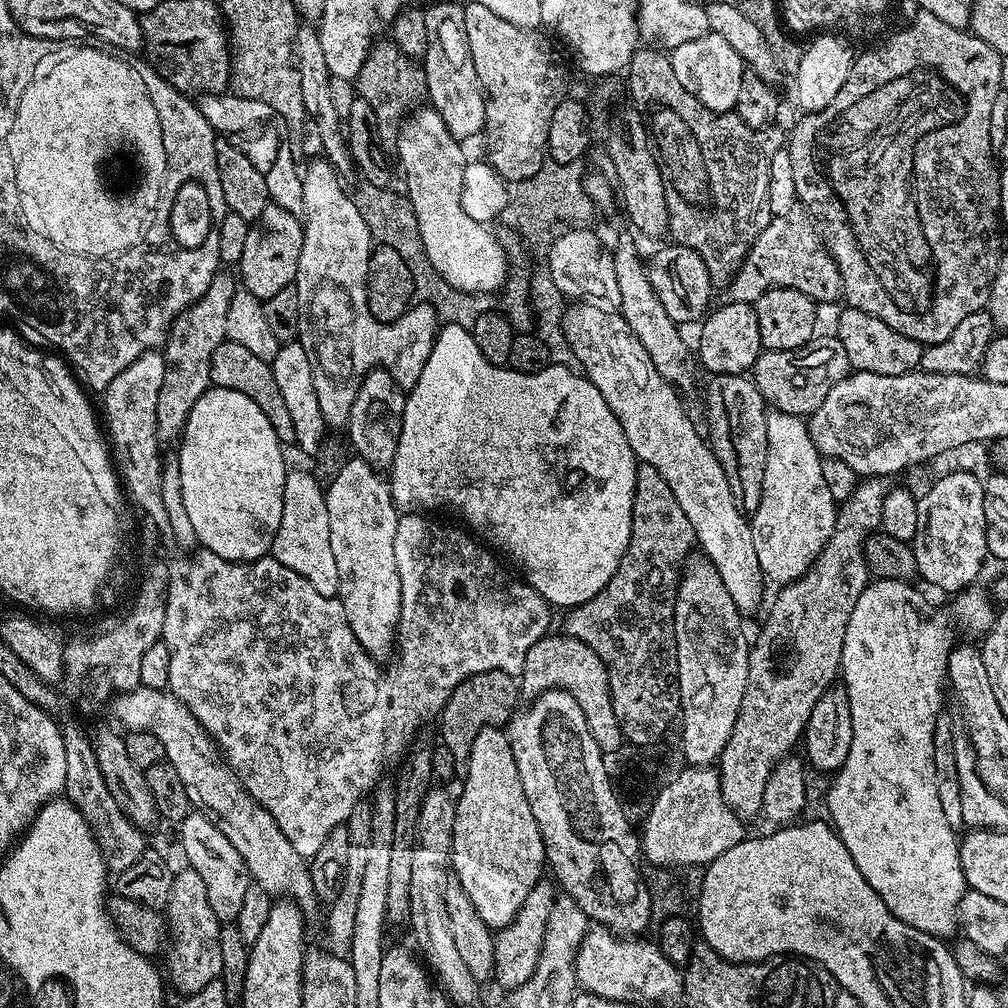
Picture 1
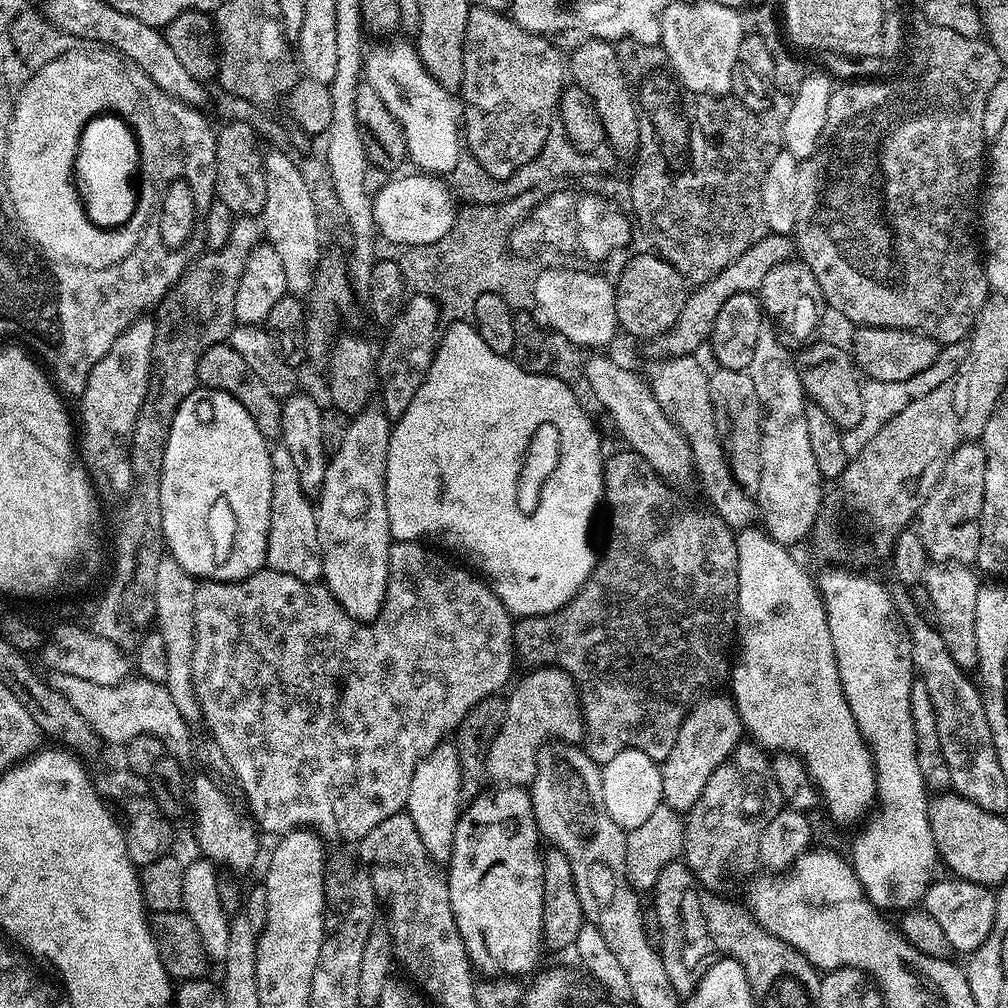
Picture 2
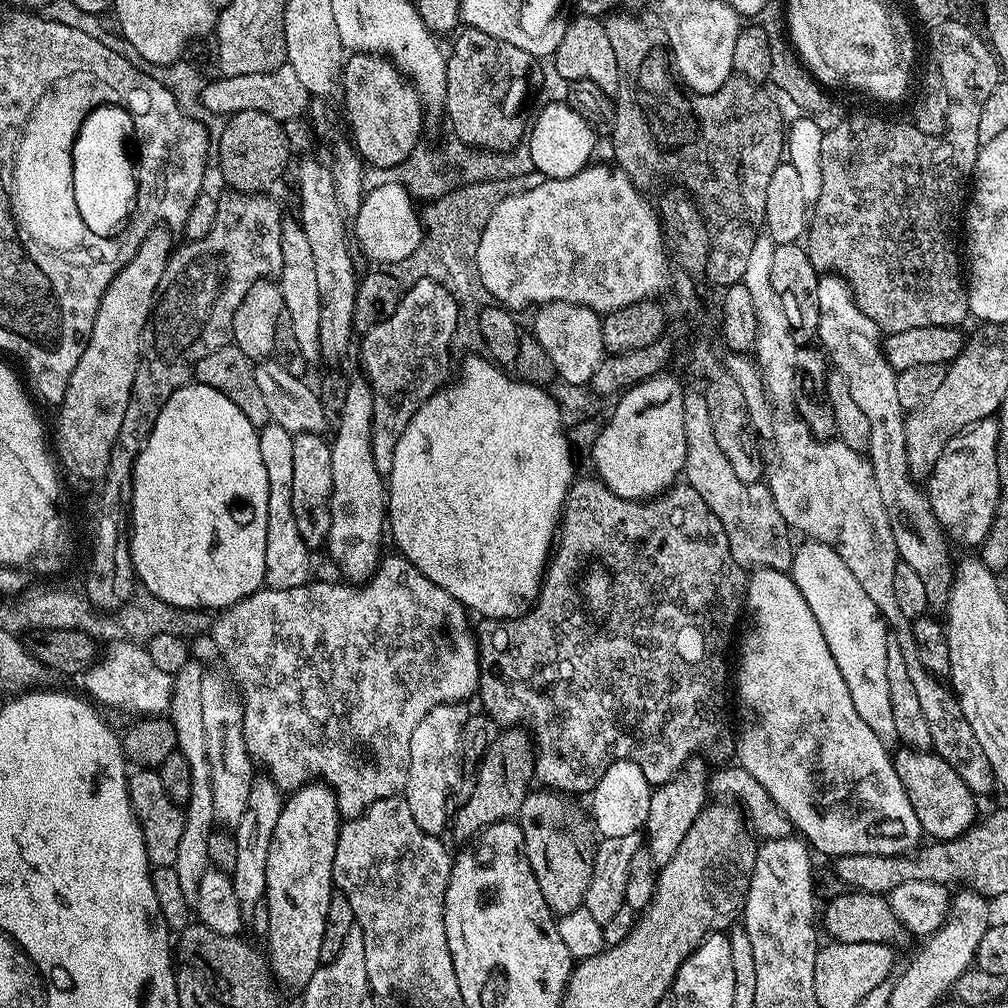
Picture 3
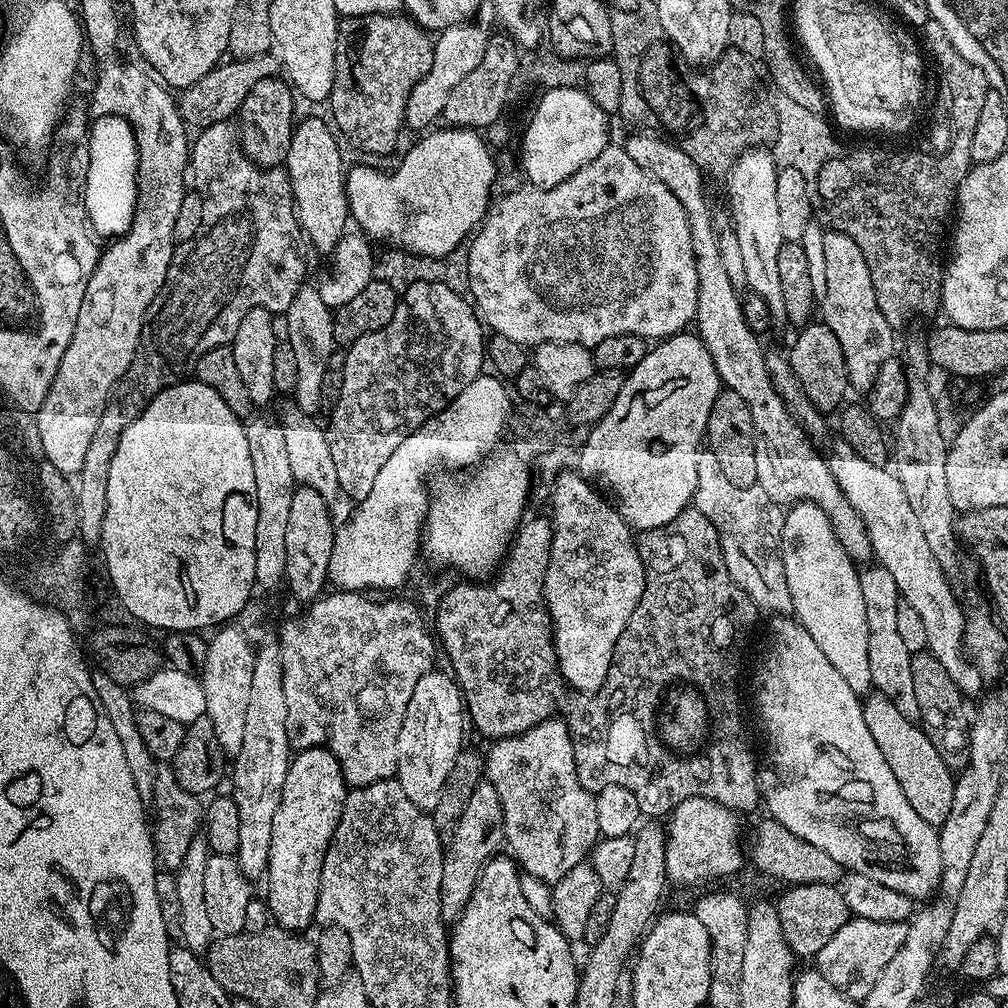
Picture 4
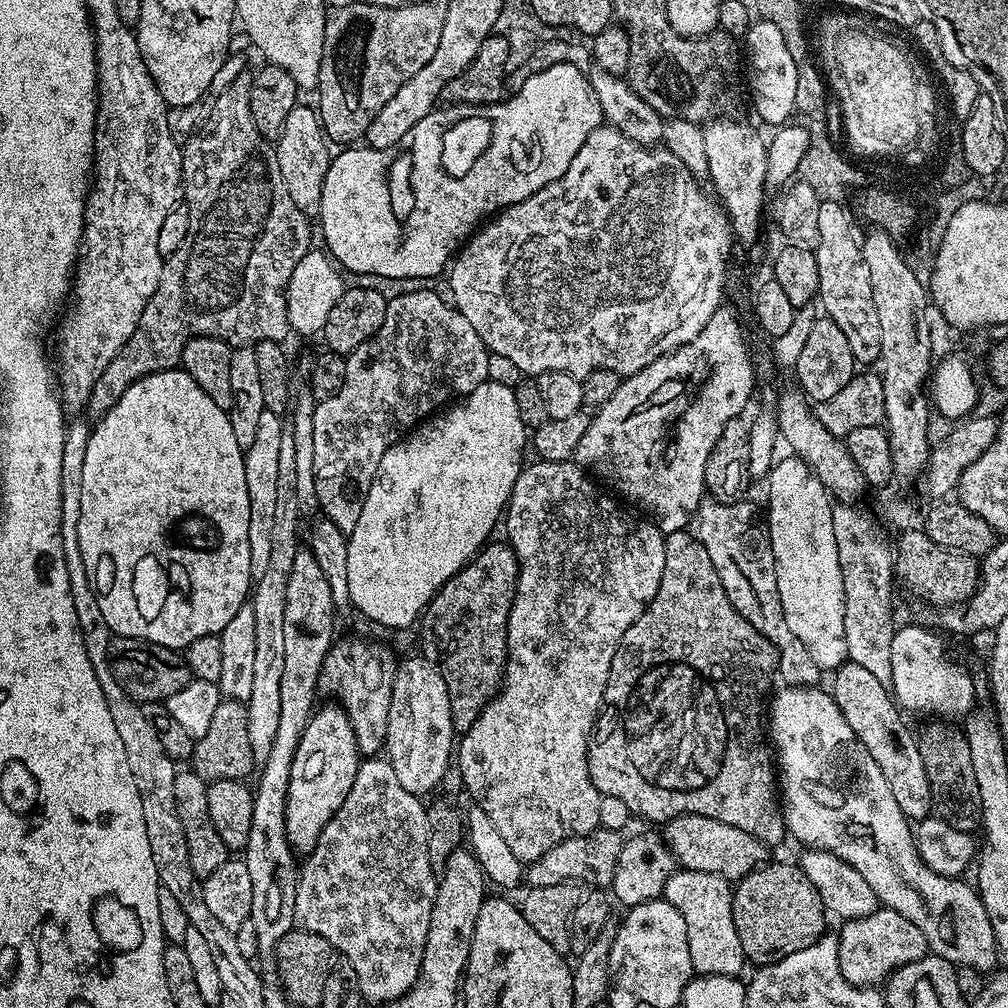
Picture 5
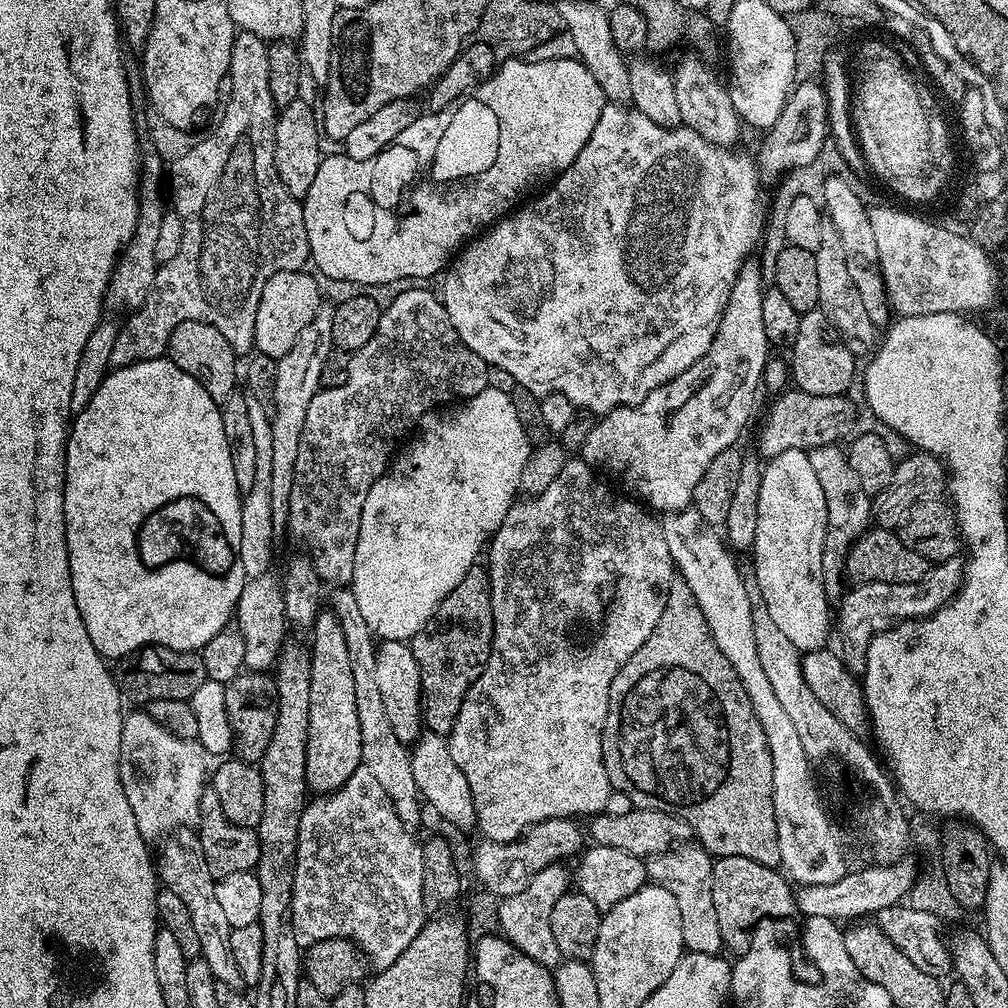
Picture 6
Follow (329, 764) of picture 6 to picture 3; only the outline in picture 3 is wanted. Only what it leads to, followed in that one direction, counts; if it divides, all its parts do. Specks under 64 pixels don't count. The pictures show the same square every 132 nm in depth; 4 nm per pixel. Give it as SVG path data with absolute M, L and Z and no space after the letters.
M309 782L296 789L283 801L274 838L270 838L270 854L266 858L265 897L269 902L270 924L266 935L266 955L273 977L281 985L296 990L304 989L322 963L322 934L326 930L330 898L334 895L332 863L342 817L336 808L336 795L323 782Z

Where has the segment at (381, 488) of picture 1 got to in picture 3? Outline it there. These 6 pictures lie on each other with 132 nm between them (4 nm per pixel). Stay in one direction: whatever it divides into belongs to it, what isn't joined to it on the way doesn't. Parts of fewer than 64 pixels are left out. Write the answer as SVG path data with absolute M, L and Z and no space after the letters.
M349 379L346 390L346 406L342 406L342 418L335 425L336 440L332 445L332 497L330 502L330 534L326 545L331 563L335 564L339 575L348 582L366 582L372 577L377 564L382 559L380 543L386 540L386 480L374 466L372 453L372 415L374 398L367 379Z

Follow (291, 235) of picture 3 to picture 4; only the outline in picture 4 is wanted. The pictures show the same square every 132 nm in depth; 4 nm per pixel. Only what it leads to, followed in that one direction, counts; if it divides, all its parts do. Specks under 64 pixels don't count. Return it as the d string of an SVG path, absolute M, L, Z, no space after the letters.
M312 284L300 286L284 313L290 346L293 347L294 358L297 359L298 385L294 390L295 407L305 415L315 415L315 411L323 405L322 376L325 374L326 362L336 351L333 315L333 311L324 304L318 288Z

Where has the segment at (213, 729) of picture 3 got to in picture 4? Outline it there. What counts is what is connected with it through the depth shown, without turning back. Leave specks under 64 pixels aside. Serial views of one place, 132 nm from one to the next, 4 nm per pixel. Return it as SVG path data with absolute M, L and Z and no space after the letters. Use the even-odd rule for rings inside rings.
M224 626L211 633L202 669L202 683L206 690L206 715L214 726L218 746L225 757L235 758L242 750L246 730L246 706L250 703L250 678L254 678L253 641L248 641L245 629ZM213 635L213 636L212 636Z

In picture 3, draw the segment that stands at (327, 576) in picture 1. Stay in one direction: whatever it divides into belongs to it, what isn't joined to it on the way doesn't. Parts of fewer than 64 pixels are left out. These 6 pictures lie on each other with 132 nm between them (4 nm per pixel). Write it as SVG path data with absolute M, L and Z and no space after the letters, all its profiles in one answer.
M269 422L264 428L259 429L258 451L262 453L262 462L266 465L266 482L270 486L270 498L266 502L266 574L265 585L278 590L290 590L309 583L308 556L310 549L306 542L302 542L302 534L298 534L298 526L294 523L294 442L293 433L282 430L282 426Z

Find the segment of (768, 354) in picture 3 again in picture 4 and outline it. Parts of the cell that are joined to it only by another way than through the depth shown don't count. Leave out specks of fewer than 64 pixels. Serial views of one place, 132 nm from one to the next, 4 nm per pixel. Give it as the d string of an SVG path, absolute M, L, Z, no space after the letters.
M752 146L737 156L731 168L726 173L728 179L728 204L732 207L730 227L738 238L738 247L742 253L742 266L746 269L744 283L748 292L758 294L768 307L768 315L773 321L786 321L786 306L782 302L782 277L778 275L778 250L786 241L782 238L782 226L778 215L778 182L776 166L771 151L760 146Z

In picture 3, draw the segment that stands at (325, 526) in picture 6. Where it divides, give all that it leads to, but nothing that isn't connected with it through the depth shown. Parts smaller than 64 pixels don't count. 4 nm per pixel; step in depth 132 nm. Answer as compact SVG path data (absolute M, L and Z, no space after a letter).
M422 279L401 295L398 310L394 310L386 322L363 333L360 360L364 363L363 375L374 398L372 453L374 466L382 474L390 470L394 446L398 446L398 438L402 438L402 430L406 430L410 418L449 383L453 371L452 339L460 324L460 312L461 305L446 286Z

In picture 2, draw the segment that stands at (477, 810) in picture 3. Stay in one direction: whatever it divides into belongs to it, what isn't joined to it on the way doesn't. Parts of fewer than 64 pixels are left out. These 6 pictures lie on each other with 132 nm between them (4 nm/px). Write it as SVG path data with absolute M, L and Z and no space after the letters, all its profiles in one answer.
M536 666L511 685L512 693L506 696L504 705L504 721L494 734L494 742L490 742L488 756L484 760L484 767L487 775L492 776L497 785L500 786L528 786L531 785L534 774L536 773L536 754L549 743L552 737L564 738L572 727L579 725L582 720L582 713L577 707L578 689L569 673L561 672L560 669L551 666Z

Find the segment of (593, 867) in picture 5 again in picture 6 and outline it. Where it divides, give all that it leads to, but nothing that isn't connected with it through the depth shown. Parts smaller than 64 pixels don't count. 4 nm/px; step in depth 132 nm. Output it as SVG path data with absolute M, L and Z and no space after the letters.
M554 818L547 820L541 824L534 825L533 828L528 829L519 840L511 840L508 844L499 844L493 840L481 839L480 845L476 848L476 853L472 856L472 864L476 867L476 876L489 888L492 892L497 892L497 897L503 898L505 896L513 896L522 890L526 890L526 886L534 874L538 874L540 870L546 870L551 864L558 864L561 862L568 862L568 859L579 857L586 848L586 832L583 827L580 828L575 819L569 818L563 820L562 818Z

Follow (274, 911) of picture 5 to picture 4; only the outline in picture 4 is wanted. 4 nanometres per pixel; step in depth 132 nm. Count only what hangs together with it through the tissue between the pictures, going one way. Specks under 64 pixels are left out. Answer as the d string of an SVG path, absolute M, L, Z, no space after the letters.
M297 487L294 502L290 502L290 518L286 525L286 588L303 602L311 602L325 591L329 583L330 550L334 550L334 521L318 490Z

